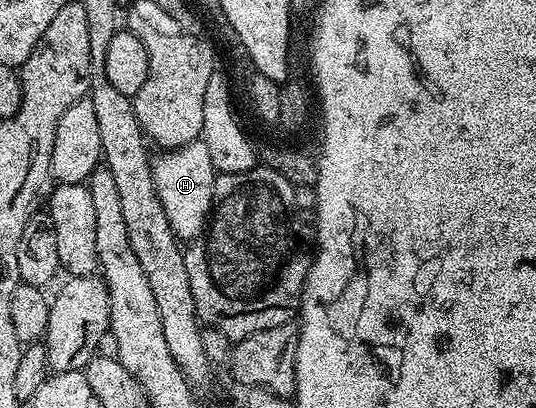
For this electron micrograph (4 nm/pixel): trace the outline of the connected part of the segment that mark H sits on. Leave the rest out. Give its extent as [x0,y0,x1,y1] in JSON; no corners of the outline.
[151,138,218,241]

